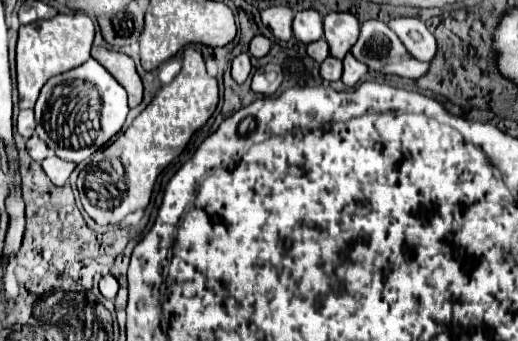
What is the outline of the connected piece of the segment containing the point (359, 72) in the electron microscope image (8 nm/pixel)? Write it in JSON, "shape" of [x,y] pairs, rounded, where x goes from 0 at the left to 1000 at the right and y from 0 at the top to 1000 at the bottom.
{"shape":[[[672,152],[668,170],[664,170],[660,240],[664,240],[672,258],[683,258],[707,217],[710,217],[710,194],[699,188],[699,182],[691,182],[691,176]]]}

